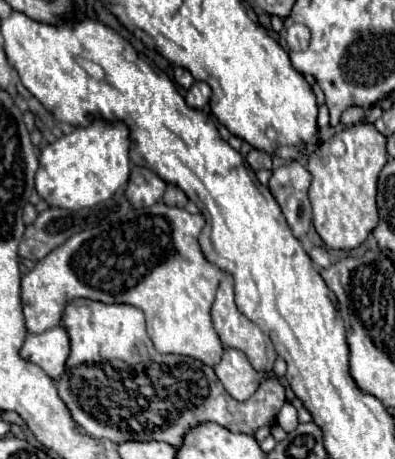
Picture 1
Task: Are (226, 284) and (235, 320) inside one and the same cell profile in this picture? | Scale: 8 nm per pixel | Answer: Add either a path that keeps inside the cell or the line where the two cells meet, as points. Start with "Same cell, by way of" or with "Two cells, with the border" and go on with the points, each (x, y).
Same cell, by way of (228, 302)

